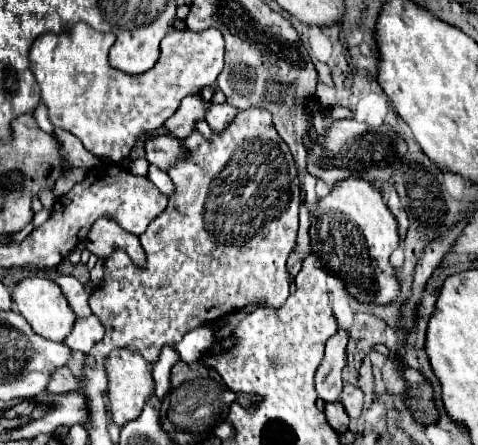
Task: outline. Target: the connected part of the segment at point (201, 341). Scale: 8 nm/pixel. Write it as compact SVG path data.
M202 325L196 331L186 333L180 343L174 343L174 347L182 359L190 359L190 363L192 363L192 361L198 361L202 355L206 355L206 351L212 347L212 343L214 343L212 327Z

